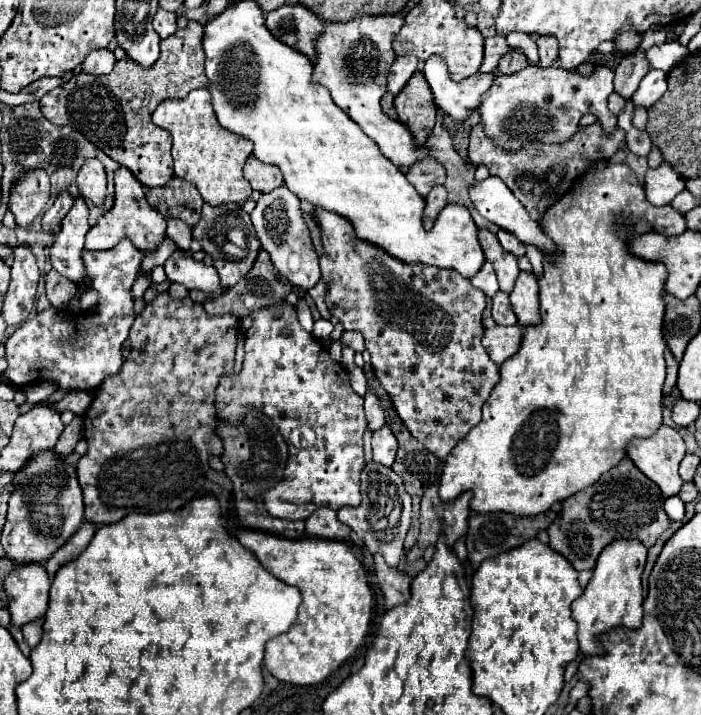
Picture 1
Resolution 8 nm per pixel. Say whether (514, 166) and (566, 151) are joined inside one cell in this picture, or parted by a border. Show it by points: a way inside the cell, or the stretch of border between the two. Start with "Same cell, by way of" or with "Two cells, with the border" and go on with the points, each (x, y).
Same cell, by way of (540, 162)

